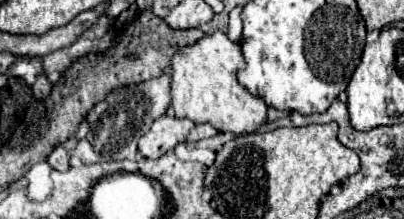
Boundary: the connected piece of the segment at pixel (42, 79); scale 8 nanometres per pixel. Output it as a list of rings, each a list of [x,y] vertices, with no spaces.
[[[40,75],[31,89],[33,96],[40,101],[43,100],[44,97],[48,97],[48,95],[50,95],[50,91],[52,91],[52,83],[46,79],[46,75]]]

